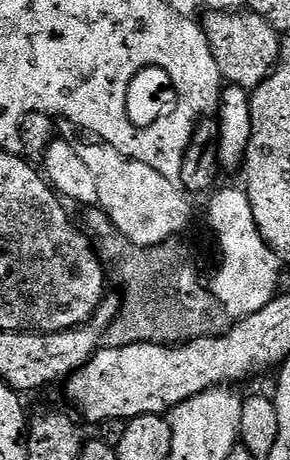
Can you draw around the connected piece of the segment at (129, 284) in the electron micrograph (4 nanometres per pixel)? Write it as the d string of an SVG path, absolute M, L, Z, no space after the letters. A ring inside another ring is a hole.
M98 206L88 207L81 220L97 245L99 260L108 277L123 287L119 313L106 334L110 347L185 344L197 338L219 336L231 327L233 318L205 280L203 284L199 268L182 239L172 238L164 244L139 246L137 242L129 242L129 238L113 226L111 219Z

